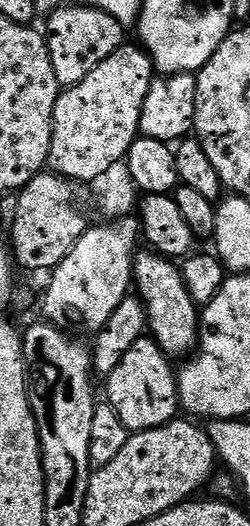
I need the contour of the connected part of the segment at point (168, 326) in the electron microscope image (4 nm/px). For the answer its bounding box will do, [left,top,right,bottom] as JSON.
[133,254,200,356]

